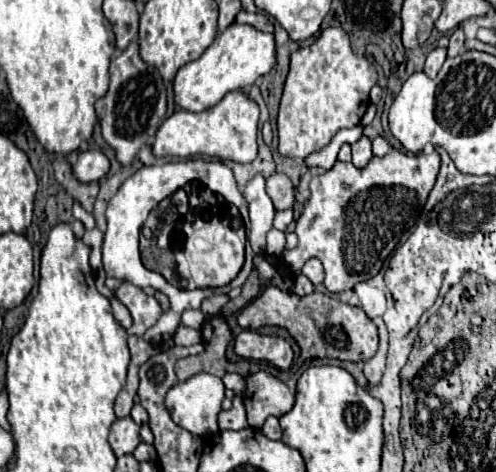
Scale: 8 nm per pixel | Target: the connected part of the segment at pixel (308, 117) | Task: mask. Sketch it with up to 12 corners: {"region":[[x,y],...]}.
{"region":[[343,28],[293,52],[277,122],[305,159],[359,124],[375,66]]}

